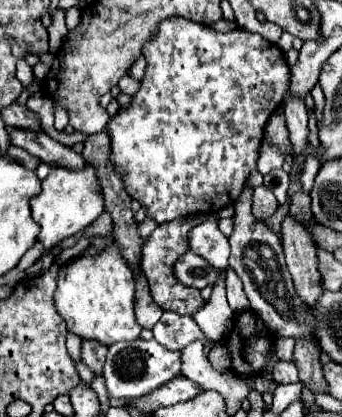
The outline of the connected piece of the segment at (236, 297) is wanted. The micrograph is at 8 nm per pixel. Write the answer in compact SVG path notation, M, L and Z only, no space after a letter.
M231 268L227 269L226 298L233 312L249 310L249 300L247 300L245 292L243 292L243 284L241 284L239 276Z

